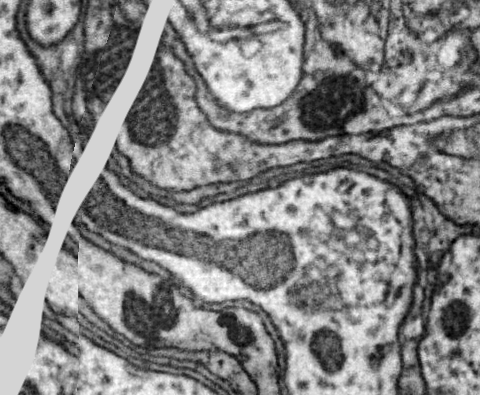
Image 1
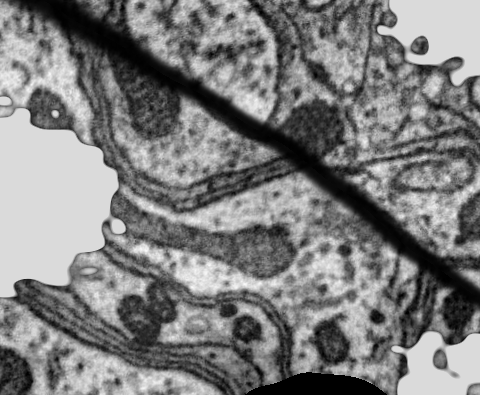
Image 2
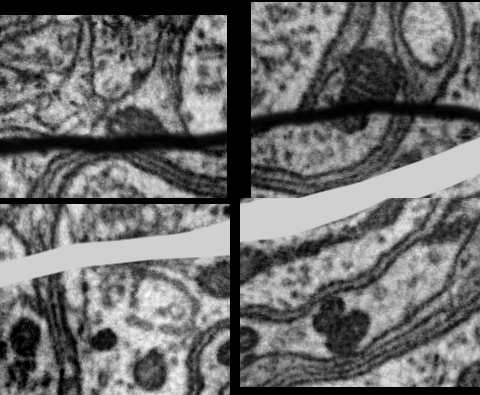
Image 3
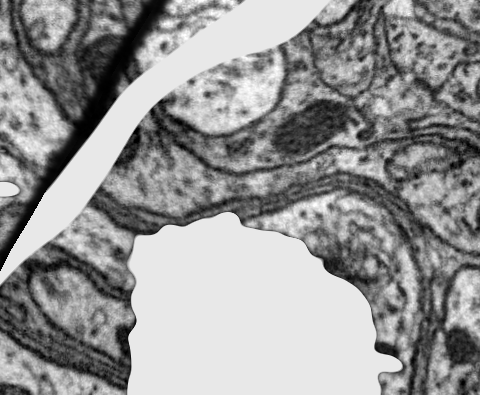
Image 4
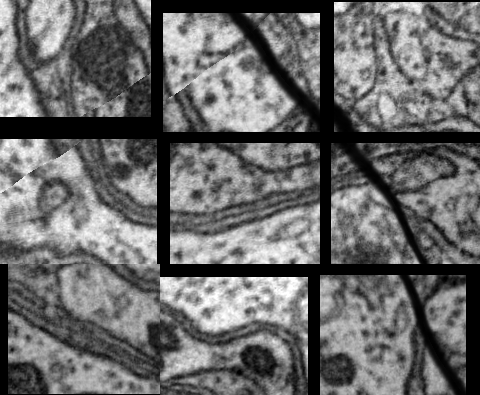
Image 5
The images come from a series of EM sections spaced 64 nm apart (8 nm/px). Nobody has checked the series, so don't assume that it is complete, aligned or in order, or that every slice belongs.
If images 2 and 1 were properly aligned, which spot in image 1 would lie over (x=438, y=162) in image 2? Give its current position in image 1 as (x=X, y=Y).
(x=463, y=130)

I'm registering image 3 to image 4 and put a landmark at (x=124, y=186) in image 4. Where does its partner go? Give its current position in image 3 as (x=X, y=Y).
(x=350, y=155)

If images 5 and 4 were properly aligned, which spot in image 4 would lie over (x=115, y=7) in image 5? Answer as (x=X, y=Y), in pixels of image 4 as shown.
(x=124, y=22)

